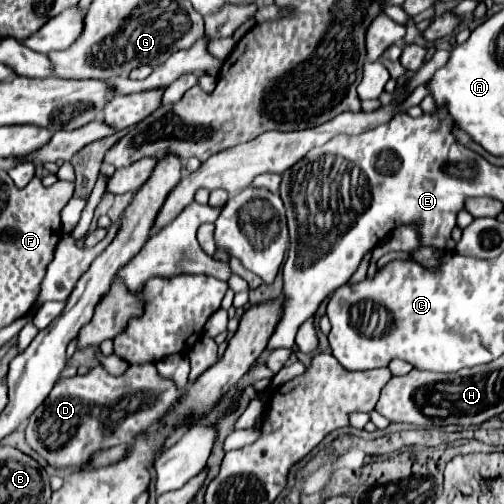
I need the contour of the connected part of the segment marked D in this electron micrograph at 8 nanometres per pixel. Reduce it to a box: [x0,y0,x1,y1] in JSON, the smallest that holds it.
[25,363,185,469]

